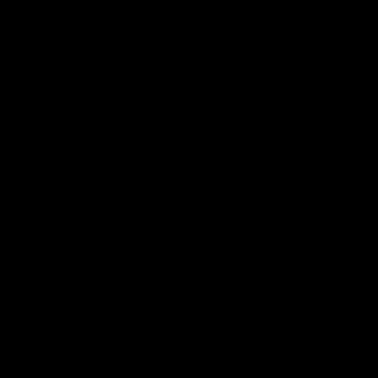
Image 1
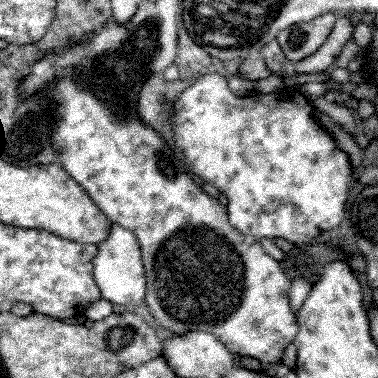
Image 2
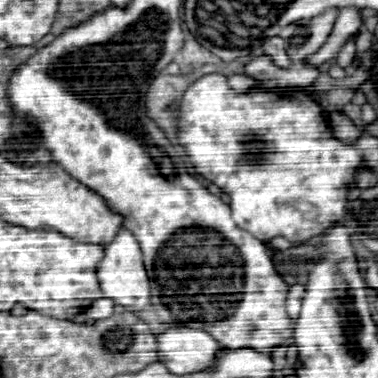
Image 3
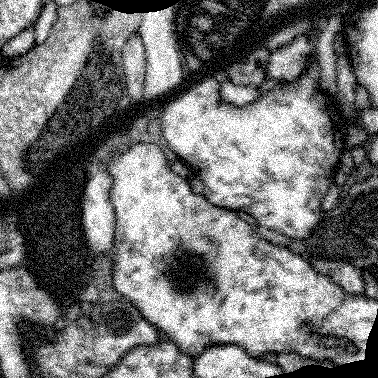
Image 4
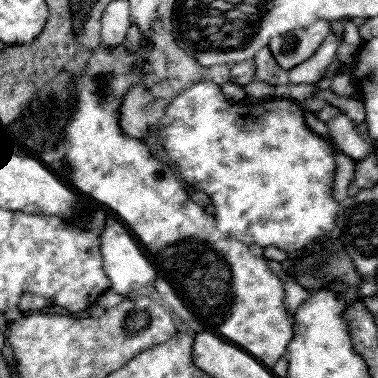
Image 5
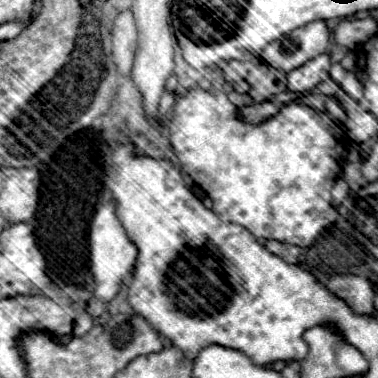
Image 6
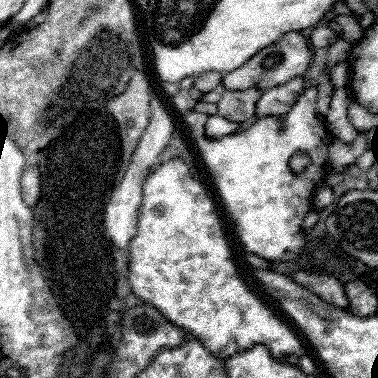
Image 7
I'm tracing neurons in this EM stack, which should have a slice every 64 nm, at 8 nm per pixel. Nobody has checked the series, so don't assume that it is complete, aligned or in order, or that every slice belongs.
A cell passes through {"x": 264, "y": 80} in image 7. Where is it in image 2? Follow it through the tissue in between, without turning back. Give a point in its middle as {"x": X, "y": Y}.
{"x": 298, "y": 43}

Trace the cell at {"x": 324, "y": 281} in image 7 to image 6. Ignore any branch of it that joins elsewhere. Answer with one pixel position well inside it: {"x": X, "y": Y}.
{"x": 357, "y": 292}

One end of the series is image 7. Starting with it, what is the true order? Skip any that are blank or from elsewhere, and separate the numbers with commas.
7, 4, 6, 5, 2, 3

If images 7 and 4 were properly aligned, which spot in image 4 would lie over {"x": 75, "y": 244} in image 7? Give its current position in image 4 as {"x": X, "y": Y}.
{"x": 53, "y": 235}

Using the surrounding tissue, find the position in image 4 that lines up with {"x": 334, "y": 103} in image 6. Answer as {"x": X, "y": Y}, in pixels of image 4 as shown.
{"x": 327, "y": 90}

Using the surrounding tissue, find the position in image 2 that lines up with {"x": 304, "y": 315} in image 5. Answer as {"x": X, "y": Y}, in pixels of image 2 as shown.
{"x": 314, "y": 306}

